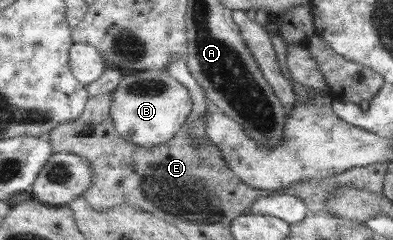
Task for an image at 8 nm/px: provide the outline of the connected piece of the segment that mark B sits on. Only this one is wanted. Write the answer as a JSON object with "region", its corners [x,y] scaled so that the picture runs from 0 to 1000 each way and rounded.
{"region":[[[359,292],[313,317],[285,400],[280,492],[295,550],[305,575],[361,608],[427,592],[468,529],[494,433],[478,371],[420,292]]]}

